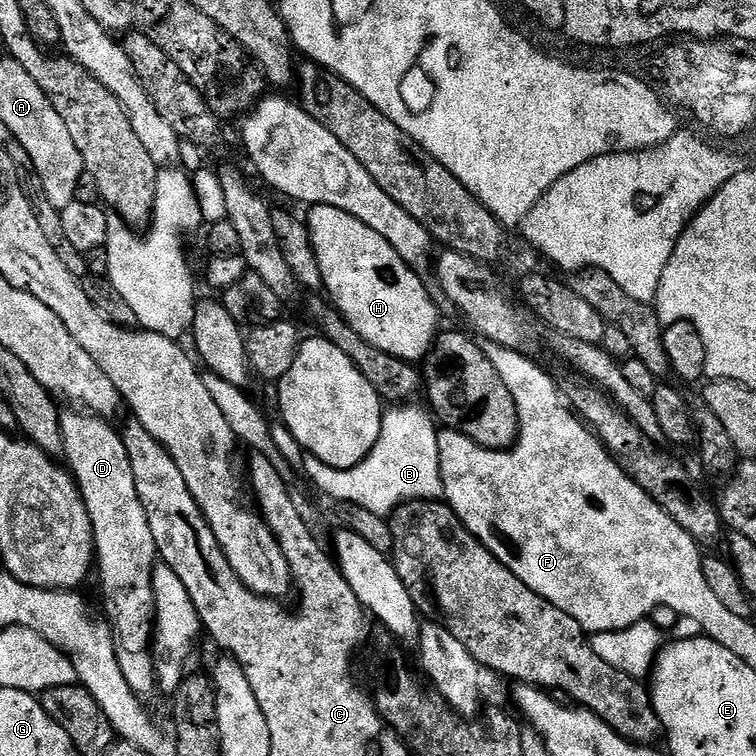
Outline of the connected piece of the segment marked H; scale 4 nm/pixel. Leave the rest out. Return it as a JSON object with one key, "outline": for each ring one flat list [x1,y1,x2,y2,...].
{"outline":[[314,204,307,209,306,223,310,230,310,242,314,242,314,254,318,254,318,267,322,270,323,291,332,307,346,318,370,346,378,350,386,350,386,354,394,354,394,358,402,358,409,362,420,362,432,351,440,324,440,312,423,284,421,277,408,263,378,234,378,230,370,230,366,222,358,222,354,214,346,210,338,210,338,206]]}

